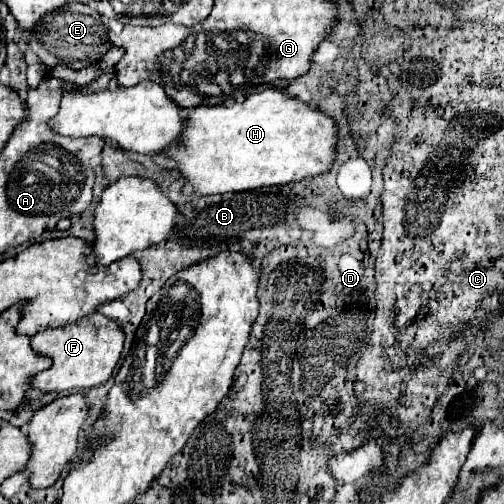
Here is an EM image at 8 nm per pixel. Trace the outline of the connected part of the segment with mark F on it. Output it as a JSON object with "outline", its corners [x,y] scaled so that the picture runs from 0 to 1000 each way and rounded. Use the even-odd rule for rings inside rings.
{"outline":[[[192,619],[181,627],[165,627],[165,635],[153,635],[149,643],[73,659],[62,671],[62,690],[69,702],[101,710],[105,722],[101,730],[69,742],[58,766],[77,778],[133,778],[133,774],[145,778],[145,774],[177,774],[185,766],[208,762],[220,750],[228,722],[236,718],[244,675],[248,663],[232,647],[232,639]]]}

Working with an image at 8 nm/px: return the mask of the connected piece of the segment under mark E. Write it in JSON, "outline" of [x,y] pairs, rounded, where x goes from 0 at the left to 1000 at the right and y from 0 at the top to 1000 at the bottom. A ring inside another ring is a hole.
{"outline":[[[161,4],[129,8],[125,16],[113,16],[109,24],[97,24],[69,56],[58,63],[58,87],[54,87],[54,63],[50,67],[50,111],[73,115],[81,127],[105,135],[105,131],[133,131],[141,139],[161,139],[177,127],[192,127],[220,95],[212,75],[212,52],[200,44],[200,32]],[[129,103],[125,119],[113,115],[113,107]],[[137,103],[137,107],[133,107]]]}

